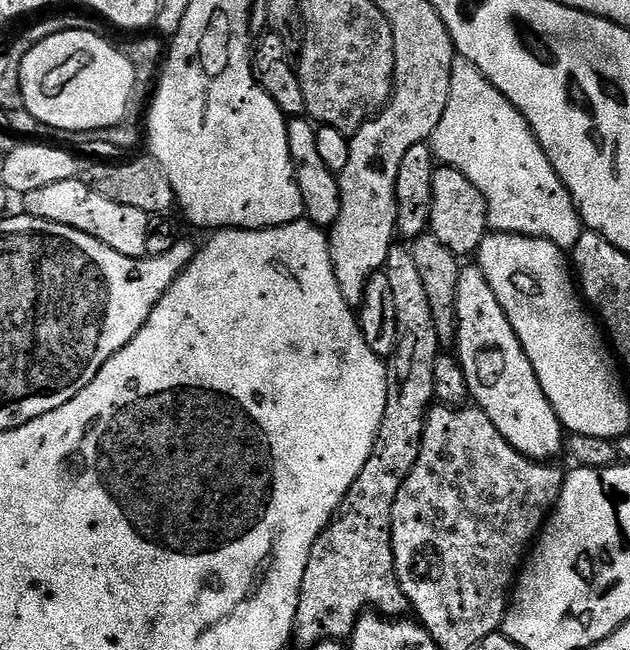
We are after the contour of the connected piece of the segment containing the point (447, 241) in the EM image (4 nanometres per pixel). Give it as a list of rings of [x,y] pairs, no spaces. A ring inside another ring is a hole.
[[[440,166],[432,173],[432,213],[430,214],[430,234],[446,246],[458,258],[465,258],[479,249],[480,243],[488,235],[488,203],[482,198],[482,190],[458,170]]]

